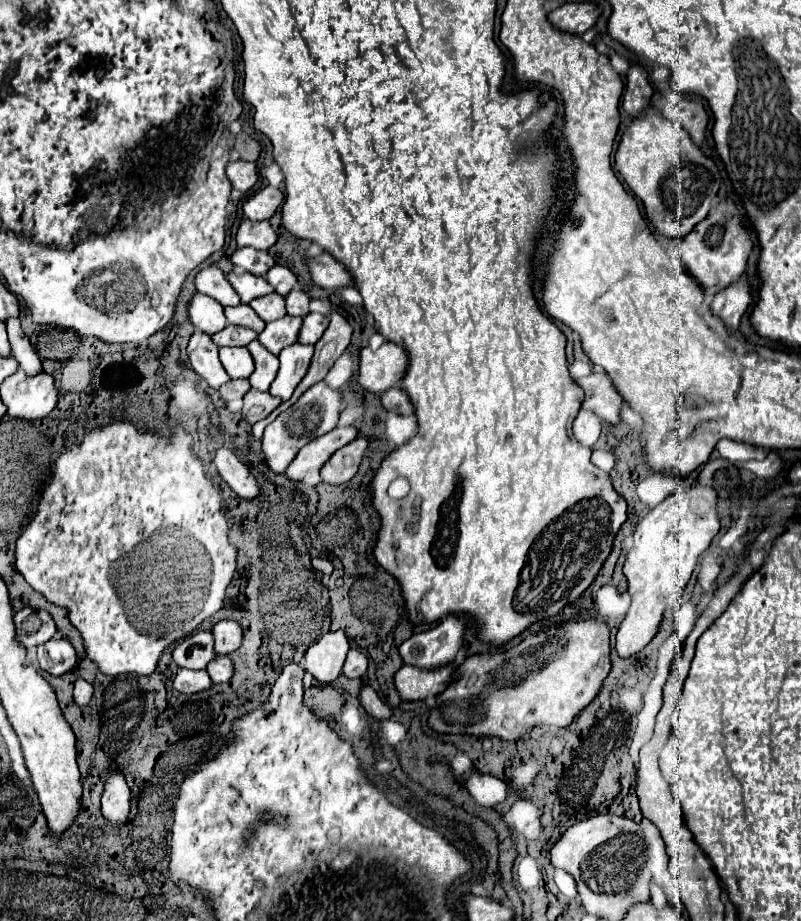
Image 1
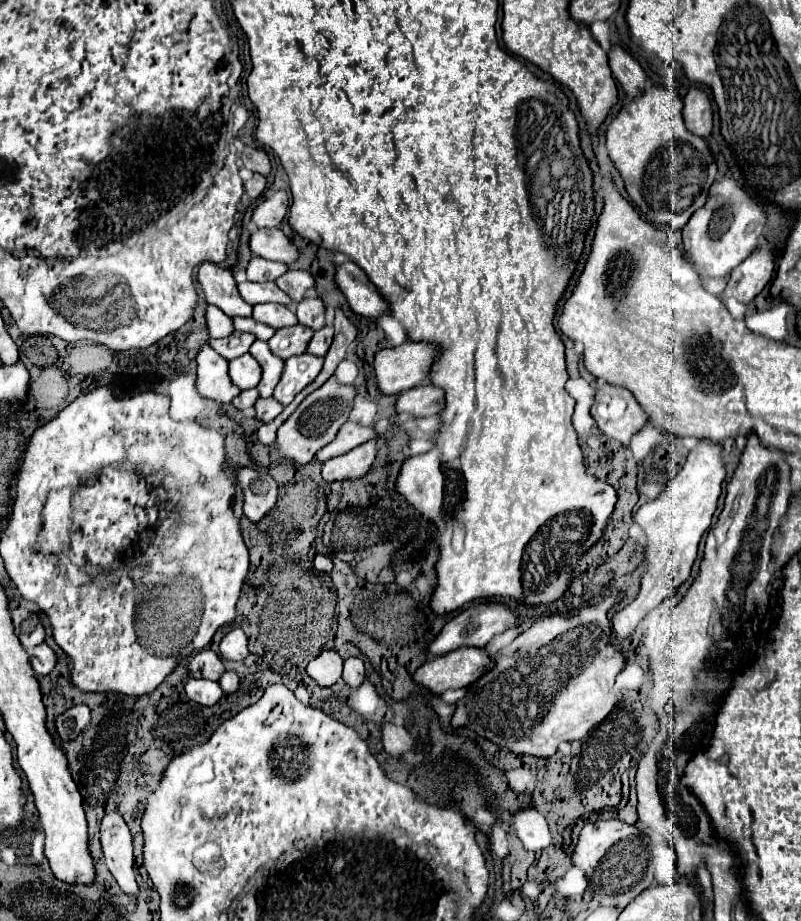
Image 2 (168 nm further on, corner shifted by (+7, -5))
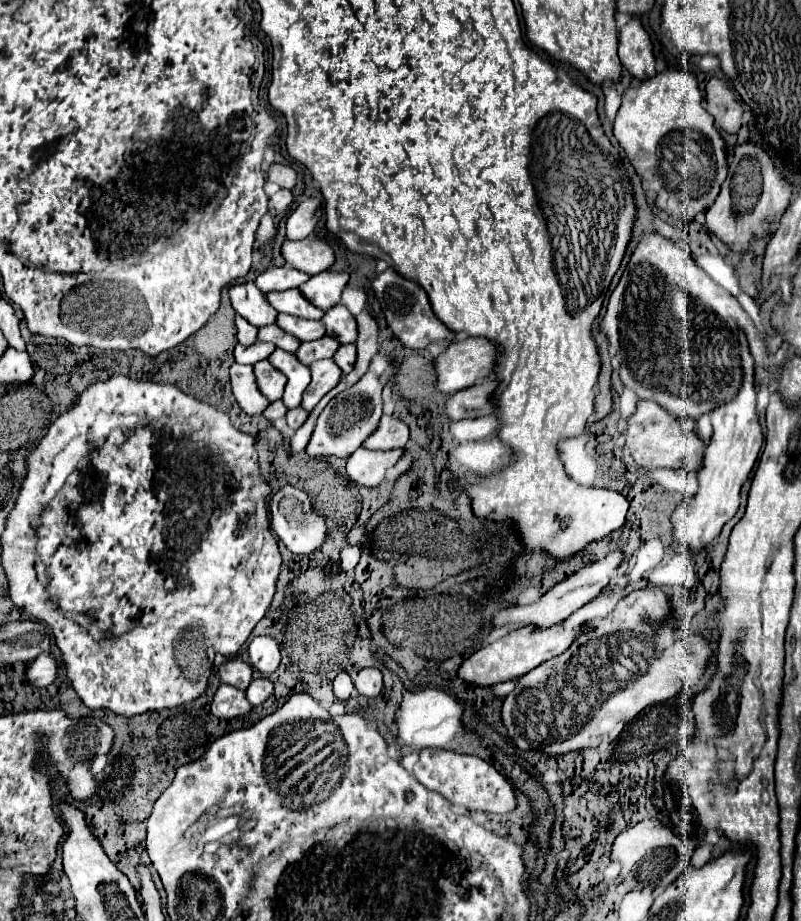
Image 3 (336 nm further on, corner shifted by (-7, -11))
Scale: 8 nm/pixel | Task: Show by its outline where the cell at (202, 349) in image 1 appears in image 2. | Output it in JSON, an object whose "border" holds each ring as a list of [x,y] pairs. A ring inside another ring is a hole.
{"border":[[[208,343],[200,347],[196,363],[196,389],[200,395],[218,403],[230,403],[240,393],[228,377],[228,361],[222,359]]]}

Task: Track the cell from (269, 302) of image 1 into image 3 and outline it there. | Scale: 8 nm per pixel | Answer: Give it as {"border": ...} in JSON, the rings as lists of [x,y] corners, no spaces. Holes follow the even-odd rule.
{"border":[[[280,313],[276,325],[284,331],[288,331],[290,335],[294,335],[300,341],[316,341],[322,339],[326,335],[326,329],[322,327],[322,321],[308,321],[308,319],[300,319],[300,317],[290,317]]]}

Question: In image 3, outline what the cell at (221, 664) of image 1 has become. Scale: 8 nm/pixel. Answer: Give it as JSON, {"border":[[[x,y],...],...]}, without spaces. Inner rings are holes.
{"border":[[[262,677],[262,679],[254,679],[254,681],[250,683],[250,687],[246,689],[246,697],[248,697],[248,701],[250,701],[252,705],[262,705],[262,703],[272,695],[272,691],[274,691],[272,681]]]}

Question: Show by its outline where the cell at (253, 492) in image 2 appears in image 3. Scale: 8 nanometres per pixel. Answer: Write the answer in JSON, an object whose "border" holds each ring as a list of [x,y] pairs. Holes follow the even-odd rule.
{"border":[[[286,485],[284,489],[280,489],[278,493],[272,495],[272,499],[270,499],[270,521],[272,521],[270,525],[272,525],[274,533],[280,537],[280,541],[296,555],[312,555],[326,541],[326,533],[328,533],[326,519],[312,509],[308,495],[296,487]]]}

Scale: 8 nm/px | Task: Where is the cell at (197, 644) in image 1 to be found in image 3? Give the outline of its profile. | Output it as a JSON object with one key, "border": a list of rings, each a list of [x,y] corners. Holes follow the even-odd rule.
{"border":[[[232,659],[232,661],[226,661],[222,667],[220,667],[220,677],[222,677],[222,683],[228,683],[228,685],[234,685],[242,691],[246,691],[246,687],[250,685],[252,681],[252,665],[250,663],[244,663],[244,661],[238,661],[238,659]]]}

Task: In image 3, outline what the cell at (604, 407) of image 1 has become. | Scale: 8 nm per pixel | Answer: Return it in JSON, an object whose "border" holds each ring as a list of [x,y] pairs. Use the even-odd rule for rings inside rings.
{"border":[[[640,401],[638,411],[630,417],[626,427],[626,445],[640,469],[680,469],[696,475],[702,467],[702,439],[696,431],[684,429],[684,419],[670,415],[654,401]]]}

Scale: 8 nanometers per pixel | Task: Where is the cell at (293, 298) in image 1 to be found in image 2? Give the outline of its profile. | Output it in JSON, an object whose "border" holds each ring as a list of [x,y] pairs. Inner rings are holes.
{"border":[[[310,297],[298,303],[296,317],[300,325],[308,325],[310,329],[320,329],[324,325],[324,303],[318,297]]]}

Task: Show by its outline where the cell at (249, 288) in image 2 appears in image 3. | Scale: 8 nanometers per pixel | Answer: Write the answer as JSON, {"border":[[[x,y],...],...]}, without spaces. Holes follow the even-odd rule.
{"border":[[[298,289],[274,291],[274,293],[268,293],[266,299],[278,313],[288,313],[294,317],[304,317],[304,319],[322,319],[324,315],[324,311],[310,305],[308,299]]]}

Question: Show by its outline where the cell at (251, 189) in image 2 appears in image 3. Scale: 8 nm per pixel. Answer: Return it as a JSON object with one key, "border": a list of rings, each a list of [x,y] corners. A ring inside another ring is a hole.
{"border":[[[280,189],[278,193],[274,193],[274,195],[270,197],[272,207],[274,207],[276,211],[280,211],[280,213],[288,211],[288,207],[292,205],[292,201],[294,201],[294,195],[292,195],[292,191],[288,191],[288,189]]]}

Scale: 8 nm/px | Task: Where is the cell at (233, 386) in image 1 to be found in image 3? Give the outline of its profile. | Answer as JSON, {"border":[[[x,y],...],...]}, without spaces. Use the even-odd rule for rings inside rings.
{"border":[[[274,401],[274,403],[268,405],[268,409],[262,415],[270,421],[276,421],[276,419],[282,419],[286,415],[286,411],[288,411],[288,407],[282,401]]]}

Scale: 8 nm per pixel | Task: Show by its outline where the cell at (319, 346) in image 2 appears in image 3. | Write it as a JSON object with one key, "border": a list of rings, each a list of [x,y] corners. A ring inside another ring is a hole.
{"border":[[[342,345],[338,349],[338,353],[334,355],[334,361],[336,365],[342,369],[342,373],[350,373],[354,363],[356,363],[356,345]]]}

